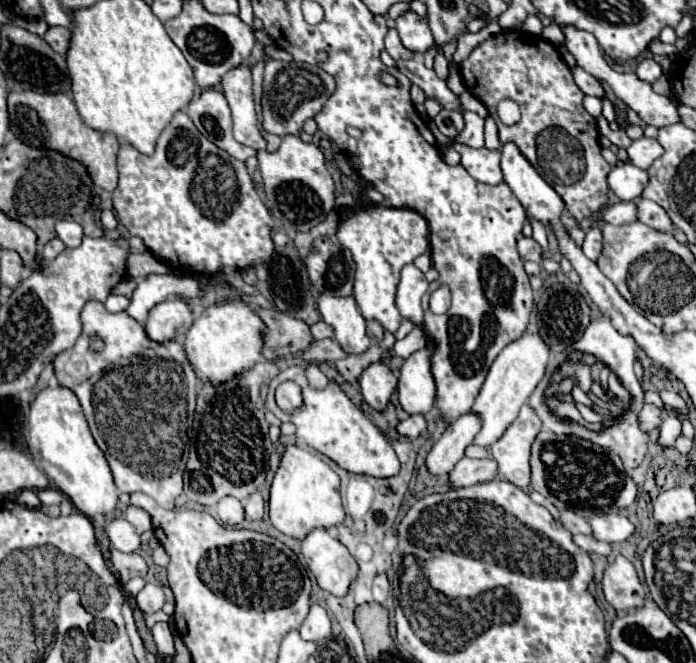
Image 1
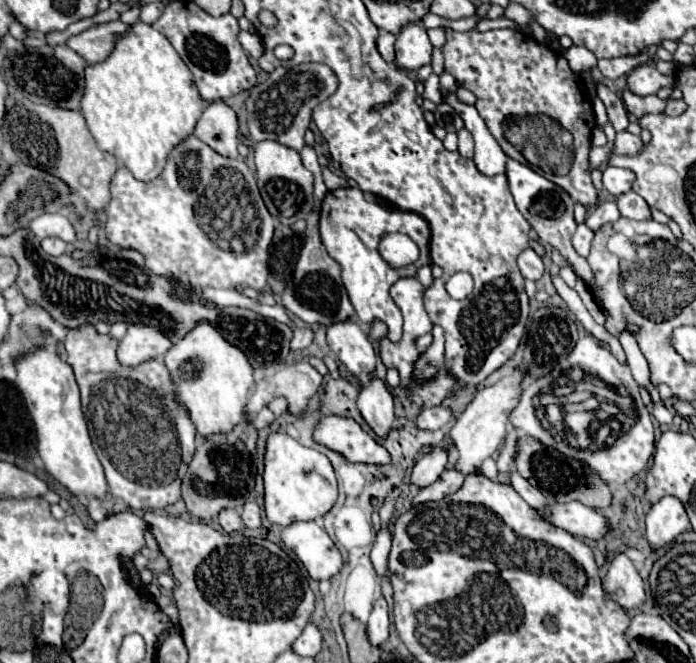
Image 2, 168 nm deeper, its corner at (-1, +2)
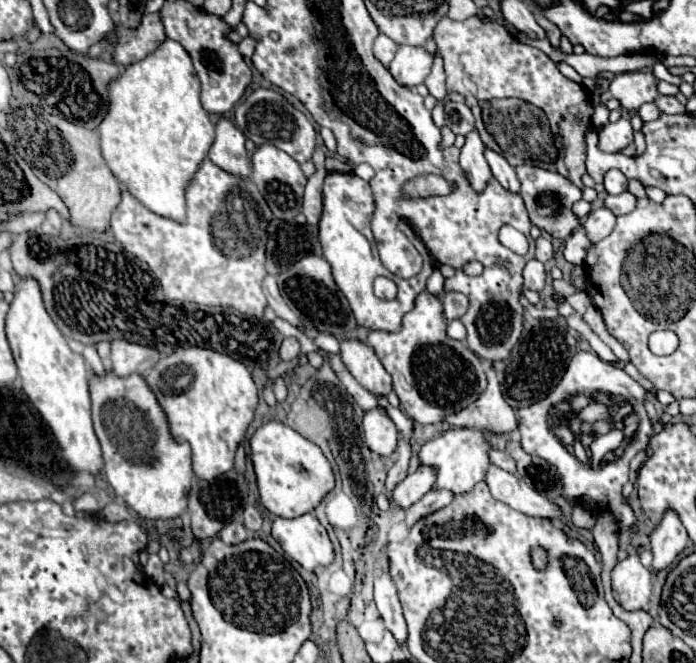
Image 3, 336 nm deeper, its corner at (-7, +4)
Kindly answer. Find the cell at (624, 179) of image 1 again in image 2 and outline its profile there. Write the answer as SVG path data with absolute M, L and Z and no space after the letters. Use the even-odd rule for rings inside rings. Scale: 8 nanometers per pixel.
M609 165L603 171L603 187L615 197L629 193L633 189L633 183L635 183L635 173L629 169Z

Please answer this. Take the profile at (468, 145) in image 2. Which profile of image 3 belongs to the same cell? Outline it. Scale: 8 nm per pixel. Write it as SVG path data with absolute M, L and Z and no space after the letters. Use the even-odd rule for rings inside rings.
M471 131L467 137L467 143L463 145L461 149L461 157L459 157L459 165L463 169L463 173L467 175L471 187L477 191L477 193L483 193L483 189L487 187L489 179L493 177L487 161L485 161L485 145L479 137L477 131Z

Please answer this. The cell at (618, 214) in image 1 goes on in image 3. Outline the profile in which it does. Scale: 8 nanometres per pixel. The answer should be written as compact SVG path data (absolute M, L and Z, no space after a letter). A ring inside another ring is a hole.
M599 207L587 215L587 219L583 221L583 227L585 227L589 241L597 243L599 239L607 237L611 233L611 229L615 227L615 215L609 209Z

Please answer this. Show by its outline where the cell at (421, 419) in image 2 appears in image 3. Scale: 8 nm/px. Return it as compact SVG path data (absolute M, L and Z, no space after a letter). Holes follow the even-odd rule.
M493 373L485 393L467 409L455 413L455 417L447 417L447 423L451 423L453 427L471 427L471 429L503 435L515 431L519 419L517 413L505 403L497 377Z

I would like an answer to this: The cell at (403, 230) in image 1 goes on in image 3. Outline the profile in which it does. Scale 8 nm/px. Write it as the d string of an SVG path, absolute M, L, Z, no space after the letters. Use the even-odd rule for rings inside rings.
M327 173L325 183L323 183L323 211L321 211L321 221L319 221L319 243L323 247L323 257L331 265L331 275L333 281L337 283L339 291L347 297L351 311L357 319L357 325L367 327L367 329L383 329L383 331L399 331L401 319L405 313L409 313L415 307L415 299L419 293L425 291L425 281L433 273L433 259L429 251L423 247L421 237L413 233L413 227L407 221L401 221L401 231L413 241L413 245L421 251L425 263L419 275L411 279L399 279L393 273L389 273L377 253L377 247L371 230L371 213L373 213L373 197L369 183L359 179L355 173ZM377 275L389 277L391 281L397 283L397 297L387 301L387 299L377 299L373 293L373 281Z

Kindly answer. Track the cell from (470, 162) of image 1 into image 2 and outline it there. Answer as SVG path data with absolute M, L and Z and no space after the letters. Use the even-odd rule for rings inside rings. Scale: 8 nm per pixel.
M455 93L443 95L443 103L451 105L459 113L459 117L465 121L465 129L469 129L473 133L473 137L475 137L475 157L473 157L473 161L475 161L479 173L483 173L487 177L505 173L507 155L503 153L499 143L489 133L485 121L477 113L477 109L473 105L461 103Z

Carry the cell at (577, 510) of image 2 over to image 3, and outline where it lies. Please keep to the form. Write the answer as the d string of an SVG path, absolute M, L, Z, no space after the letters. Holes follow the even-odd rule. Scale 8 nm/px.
M495 465L489 467L485 483L489 485L491 495L497 501L503 501L505 505L519 509L521 513L527 513L529 517L559 517L561 509L553 503L547 501L543 495L535 493L525 481L521 481L517 475L503 471Z

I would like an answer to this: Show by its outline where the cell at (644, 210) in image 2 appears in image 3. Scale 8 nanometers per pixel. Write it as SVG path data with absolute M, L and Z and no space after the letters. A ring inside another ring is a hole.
M629 191L621 193L621 195L607 195L603 205L613 213L613 215L625 215L635 207L635 195L631 195Z

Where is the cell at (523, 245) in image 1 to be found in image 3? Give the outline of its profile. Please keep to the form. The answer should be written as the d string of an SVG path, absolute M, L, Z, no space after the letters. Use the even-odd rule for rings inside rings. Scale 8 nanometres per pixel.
M533 259L523 269L523 279L525 279L523 287L531 289L531 291L541 291L545 287L545 277L547 277L545 275L545 265L539 263L537 259Z

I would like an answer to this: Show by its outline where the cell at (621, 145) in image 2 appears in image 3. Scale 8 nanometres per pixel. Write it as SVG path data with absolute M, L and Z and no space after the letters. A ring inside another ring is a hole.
M621 117L615 123L603 125L597 135L599 135L597 147L605 153L617 153L617 151L621 151L633 143L633 129L625 117Z

